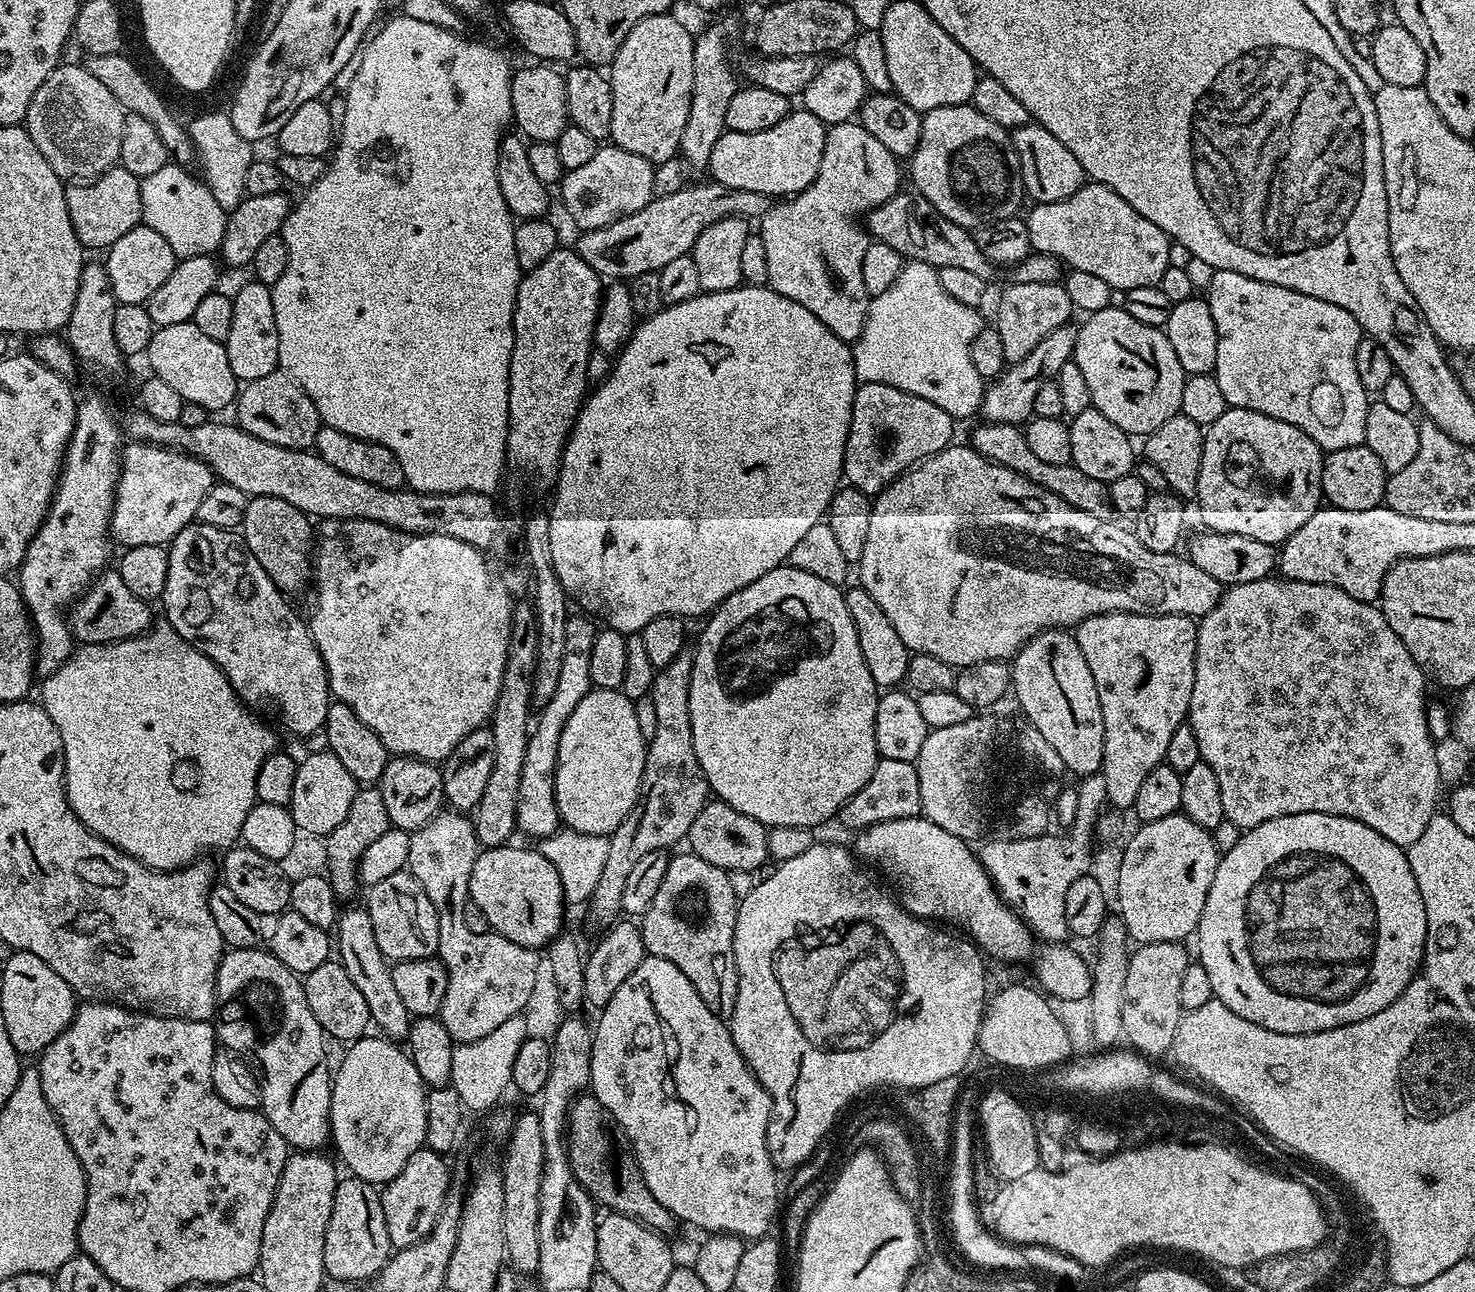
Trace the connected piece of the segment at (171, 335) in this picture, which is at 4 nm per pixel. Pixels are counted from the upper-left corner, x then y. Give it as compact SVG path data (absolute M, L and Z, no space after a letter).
M191 322L157 328L150 338L147 360L151 371L162 378L162 382L174 386L184 401L202 406L209 413L216 414L219 408L231 405L238 395L238 381L234 370L230 370L230 358L226 358L224 345L214 342L214 338L206 338Z

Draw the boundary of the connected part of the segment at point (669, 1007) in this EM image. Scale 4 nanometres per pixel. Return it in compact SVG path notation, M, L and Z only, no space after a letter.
M645 955L638 970L634 970L634 974L630 974L630 978L626 978L626 982L618 986L614 998L610 998L610 1002L606 1002L606 1006L599 1009L598 1016L600 1016L600 1021L594 1024L592 1034L590 1092L624 1128L636 1153L637 1162L640 1164L650 1193L654 1194L654 1198L678 1221L693 1224L694 1227L701 1228L704 1234L739 1236L745 1242L767 1237L768 1227L771 1226L775 1216L777 1219L778 1209L782 1204L780 1188L776 1185L778 1169L768 1153L768 1123L772 1117L772 1099L768 1091L757 1082L756 1075L742 1058L738 1046L734 1046L731 1027L721 1017L714 1015L710 1006L706 1006L706 1002L702 1002L690 978L686 978L686 974L682 974L682 970L674 966L674 962L649 955Z

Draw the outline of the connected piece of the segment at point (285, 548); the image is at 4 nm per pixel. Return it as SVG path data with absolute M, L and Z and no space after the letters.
M253 496L249 499L242 525L245 546L258 558L258 566L270 574L274 586L285 594L309 587L314 576L314 524L298 506L282 502L282 498Z

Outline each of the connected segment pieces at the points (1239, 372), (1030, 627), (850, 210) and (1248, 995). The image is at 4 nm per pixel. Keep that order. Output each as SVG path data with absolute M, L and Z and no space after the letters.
M1234 270L1214 272L1206 289L1206 299L1210 306L1210 314L1214 314L1214 326L1218 330L1218 358L1214 375L1218 387L1222 389L1222 394L1226 394L1226 402L1229 406L1258 410L1258 414L1266 414L1270 418L1290 422L1290 426L1298 426L1298 430L1305 432L1325 453L1358 446L1364 442L1370 393L1362 386L1362 382L1358 378L1358 370L1354 367L1354 350L1358 350L1358 342L1362 339L1362 333L1354 314L1342 310L1342 306L1334 306L1334 302L1322 302L1322 298L1310 298L1310 294L1298 294L1294 290L1286 290L1286 286L1258 282L1254 278L1246 278L1246 274L1238 274Z
M953 443L951 446L944 448L938 454L929 456L928 459L920 461L914 468L908 469L906 472L900 473L900 476L890 486L883 488L881 492L877 492L872 500L872 509L870 510L870 527L866 533L866 546L862 548L862 554L858 561L860 567L859 587L866 590L866 594L870 594L870 598L874 598L874 602L878 602L878 607L886 613L886 618L890 618L890 622L894 622L894 630L898 630L898 638L902 638L904 645L908 647L909 653L915 654L934 654L934 658L942 658L942 662L951 664L953 668L959 670L970 666L974 662L990 662L991 660L1007 661L1009 658L1019 652L1020 647L1030 638L1034 638L1038 633L1044 632L1047 628L1063 628L1071 629L1073 626L1081 624L1086 618L1097 616L1098 614L1106 614L1107 612L1129 612L1130 614L1146 614L1147 616L1191 616L1199 618L1210 614L1210 610L1214 610L1214 606L1218 606L1221 598L1222 585L1214 578L1210 578L1210 574L1206 574L1206 570L1198 570L1198 566L1194 566L1194 562L1185 558L1183 555L1176 552L1167 552L1166 554L1158 554L1154 550L1146 550L1146 546L1142 546L1142 542L1138 542L1135 531L1131 527L1123 528L1120 524L1115 524L1115 519L1095 516L1094 514L1086 514L1086 510L1078 510L1074 506L1070 506L1066 502L1062 502L1062 498L1058 498L1050 490L1046 490L1042 486L1038 486L1034 482L1030 482L1022 474L1018 474L1014 470L1010 470L1006 466L996 464L992 460L988 460L982 454L978 454L967 443Z
M855 119L847 120L844 124L833 124L826 131L826 146L822 150L822 166L818 166L818 174L814 178L814 182L810 182L810 186L806 186L806 190L797 192L795 196L785 199L783 202L773 203L768 212L758 220L758 224L760 224L758 235L766 245L766 267L770 270L767 287L782 294L782 298L790 298L790 302L798 302L798 306L806 306L806 310L810 310L810 314L814 314L814 318L818 318L818 322L822 322L834 334L838 334L838 338L849 342L859 340L862 334L870 299L866 290L866 282L862 282L862 258L868 249L870 237L861 225L860 228L856 225L856 219L859 216L860 219L867 217L868 213L878 206L882 206L882 202L886 202L891 196L895 196L897 192L901 191L900 165L902 165L901 161Z
M1290 814L1282 818L1270 818L1270 822L1262 822L1258 826L1247 829L1238 838L1234 850L1221 855L1218 866L1214 870L1214 882L1210 882L1210 894L1206 894L1206 906L1202 906L1202 918L1196 927L1194 941L1196 940L1196 952L1200 955L1197 956L1198 962L1202 966L1202 970L1206 970L1206 974L1210 978L1213 997L1220 1000L1222 1006L1227 1006L1234 1014L1238 1014L1238 1018L1246 1018L1246 1022L1254 1022L1254 1026L1262 1026L1271 1032L1277 1032L1278 1034L1314 1034L1322 1030L1346 1026L1350 1022L1358 1022L1362 1018L1370 1018L1370 1014L1378 1014L1378 1010L1386 1010L1386 1006L1390 1006L1395 1002L1406 990L1406 986L1410 986L1410 982L1423 965L1427 925L1426 906L1422 902L1422 894L1418 894L1418 882L1414 882L1414 870L1410 870L1410 862L1405 849L1399 848L1394 842L1390 842L1390 838L1382 838L1382 834L1378 834L1378 830L1370 830L1370 826L1345 816Z

